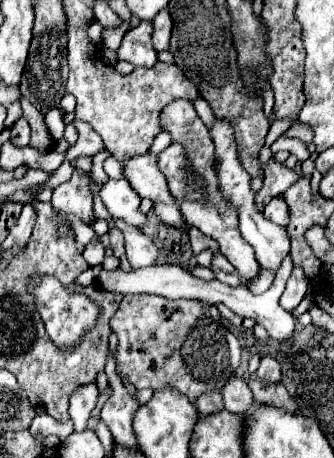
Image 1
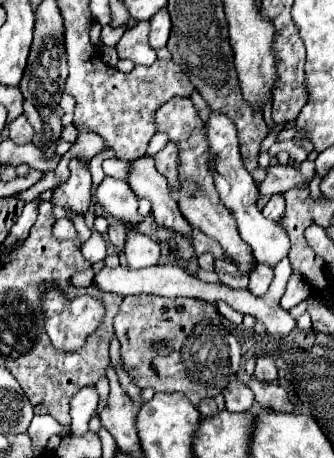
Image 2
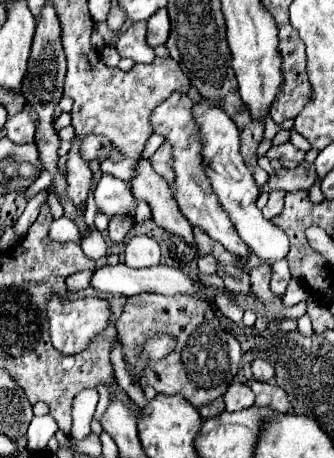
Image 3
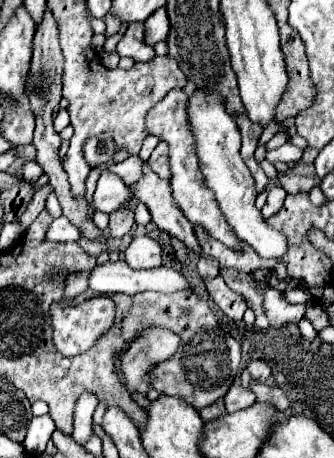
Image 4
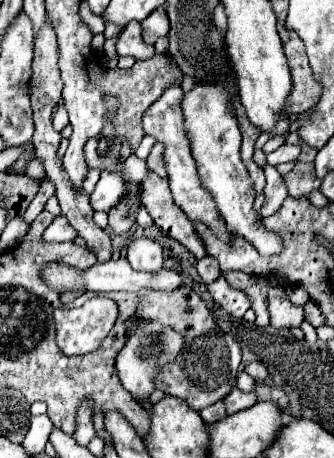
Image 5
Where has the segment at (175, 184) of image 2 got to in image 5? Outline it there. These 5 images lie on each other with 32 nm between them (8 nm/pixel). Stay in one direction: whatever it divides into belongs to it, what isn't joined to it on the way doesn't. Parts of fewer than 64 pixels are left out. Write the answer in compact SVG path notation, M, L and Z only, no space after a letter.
M158 142L158 144L152 148L152 152L150 152L146 164L148 164L148 168L150 168L152 172L156 172L158 176L166 178L166 166L164 166L164 144Z

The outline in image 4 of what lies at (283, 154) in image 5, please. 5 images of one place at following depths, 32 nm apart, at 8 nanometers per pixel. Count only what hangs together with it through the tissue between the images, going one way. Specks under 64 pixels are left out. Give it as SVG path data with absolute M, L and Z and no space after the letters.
M288 142L288 144L284 144L284 146L276 148L276 150L270 150L266 154L266 158L270 162L298 162L302 158L302 150Z

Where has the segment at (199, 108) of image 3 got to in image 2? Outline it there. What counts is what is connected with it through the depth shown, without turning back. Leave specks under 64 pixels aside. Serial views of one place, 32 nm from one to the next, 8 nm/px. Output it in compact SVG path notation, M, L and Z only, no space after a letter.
M212 112L208 122L204 122L204 126L206 126L206 132L208 132L210 154L212 154L212 172L214 172L216 190L220 194L220 200L226 204L226 208L232 210L232 214L234 214L234 218L238 222L240 236L242 236L242 240L246 244L252 246L254 258L260 264L266 264L266 266L274 268L284 256L288 256L290 240L288 240L288 234L284 232L284 228L280 224L264 218L262 212L256 206L258 188L254 184L254 178L248 174L248 170L244 168L244 164L240 160L236 128L234 128L230 118L226 118L224 114L218 114L218 112Z

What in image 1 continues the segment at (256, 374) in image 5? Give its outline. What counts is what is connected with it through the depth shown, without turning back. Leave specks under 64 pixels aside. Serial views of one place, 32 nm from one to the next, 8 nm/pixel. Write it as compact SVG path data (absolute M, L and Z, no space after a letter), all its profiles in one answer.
M264 356L262 362L260 362L260 368L258 368L258 378L264 380L264 382L280 382L280 364L270 358L270 356Z

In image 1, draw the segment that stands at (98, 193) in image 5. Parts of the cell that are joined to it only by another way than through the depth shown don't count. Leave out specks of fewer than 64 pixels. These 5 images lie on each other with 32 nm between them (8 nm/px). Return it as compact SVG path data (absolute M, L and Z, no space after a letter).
M126 178L120 180L108 180L100 194L98 194L108 208L110 216L124 220L126 224L132 224L136 228L142 228L146 224L146 214L140 212L140 196L136 190L128 184Z

